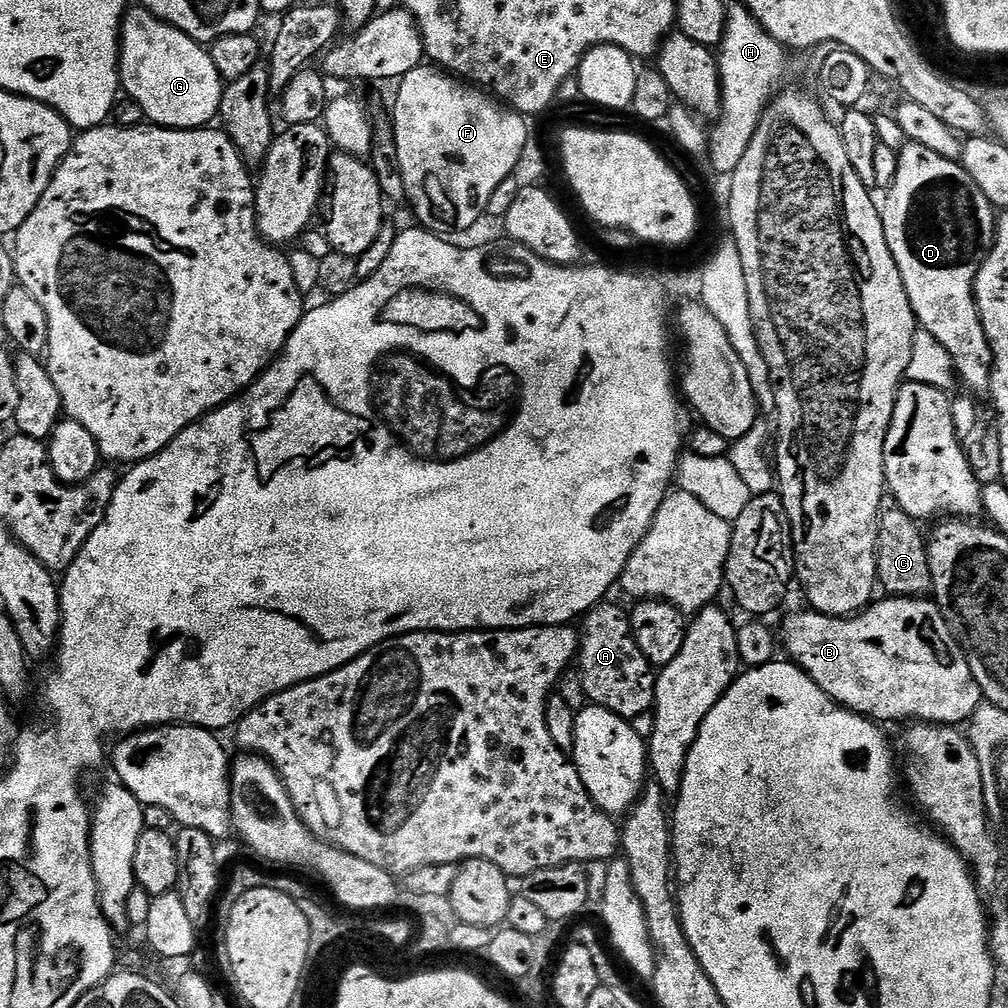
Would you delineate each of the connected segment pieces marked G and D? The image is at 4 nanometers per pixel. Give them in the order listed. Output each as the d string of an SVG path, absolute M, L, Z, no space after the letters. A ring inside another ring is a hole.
M132 6L124 13L124 21L120 24L120 86L148 115L145 117L151 123L162 128L207 128L219 117L226 84L220 79L211 51L205 45L192 40L165 20L159 20L147 8Z
M906 143L904 148L898 152L898 174L894 174L894 182L886 189L888 196L882 200L882 211L880 217L884 223L884 233L886 242L890 246L890 254L894 254L894 262L898 266L898 274L902 274L902 282L906 286L906 294L910 298L910 306L916 315L916 323L923 331L934 334L938 342L952 355L952 364L956 367L956 374L961 385L965 384L967 391L972 394L976 392L987 393L992 387L992 351L990 342L986 338L986 330L980 321L980 311L976 305L976 279L978 270L984 265L984 259L988 257L988 251L992 249L992 244L996 240L996 222L998 219L997 209L993 208L990 198L978 190L974 178L965 170L963 164L942 158L942 154L934 154L934 150L926 150L926 146L921 144Z

